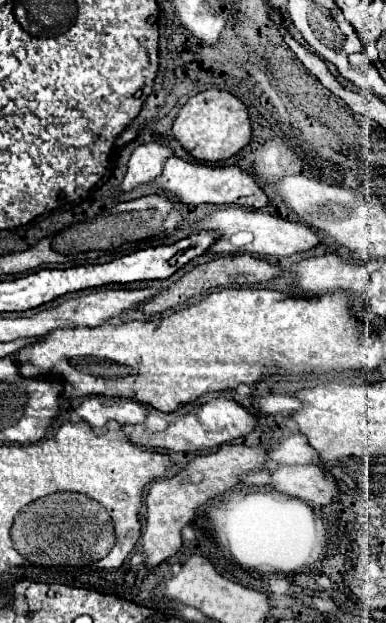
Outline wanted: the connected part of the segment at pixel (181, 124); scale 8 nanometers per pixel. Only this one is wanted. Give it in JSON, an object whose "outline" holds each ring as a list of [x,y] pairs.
{"outline":[[[205,90],[189,98],[181,106],[177,118],[173,120],[175,140],[197,160],[201,162],[223,162],[237,154],[251,138],[251,124],[247,108],[239,98],[225,90]]]}

